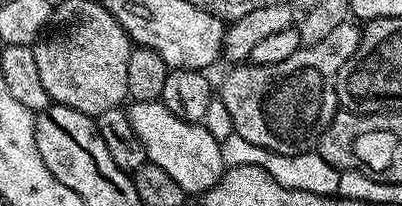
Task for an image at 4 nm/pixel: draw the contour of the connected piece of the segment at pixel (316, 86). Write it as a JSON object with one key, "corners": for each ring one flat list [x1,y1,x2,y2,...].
{"corners":[[349,20,338,24,326,40,318,40,313,46,301,45,294,56,282,60,282,64,266,64,253,66,251,64,236,64,224,78,224,83,219,83,218,99,226,104,233,120,235,134,242,136,242,140,250,140,250,144,258,144,258,148,266,148,270,152,279,154,306,154,319,143,326,128,332,123,332,117,338,113,336,100,336,81,338,72,350,56,358,48,362,37,361,27,355,21]]}

